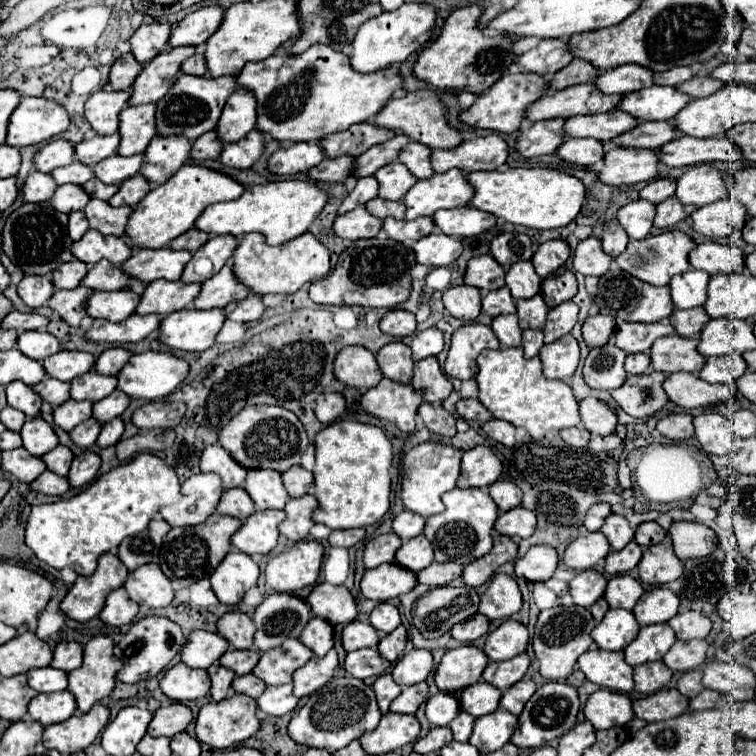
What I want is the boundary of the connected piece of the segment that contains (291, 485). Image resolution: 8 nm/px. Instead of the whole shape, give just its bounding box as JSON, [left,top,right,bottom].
[283,465,313,497]

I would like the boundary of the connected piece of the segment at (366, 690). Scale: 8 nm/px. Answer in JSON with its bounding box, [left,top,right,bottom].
[289,677,381,747]

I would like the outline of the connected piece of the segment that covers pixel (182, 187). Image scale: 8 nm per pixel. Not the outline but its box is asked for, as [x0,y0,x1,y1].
[127,163,245,249]

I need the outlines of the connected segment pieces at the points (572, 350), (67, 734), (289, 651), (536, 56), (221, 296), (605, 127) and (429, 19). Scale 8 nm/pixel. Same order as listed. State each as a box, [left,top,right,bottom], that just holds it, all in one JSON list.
[[539,335,579,379],[43,703,109,755],[253,639,313,685],[517,39,573,79],[195,263,249,307],[565,109,639,141],[351,3,439,73]]

